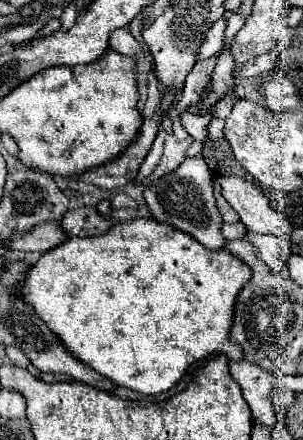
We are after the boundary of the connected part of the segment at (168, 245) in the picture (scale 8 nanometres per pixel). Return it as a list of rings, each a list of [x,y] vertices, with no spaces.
[[[133,219],[133,221],[123,221],[123,225],[119,223],[117,227],[111,229],[111,233],[103,233],[103,235],[95,235],[95,237],[69,237],[59,247],[43,253],[39,257],[39,261],[35,265],[31,265],[31,269],[25,273],[25,279],[17,285],[17,293],[25,301],[25,305],[29,305],[41,317],[41,321],[51,329],[51,333],[61,341],[65,351],[71,353],[75,359],[79,359],[89,369],[103,375],[105,379],[113,381],[115,385],[137,391],[139,395],[159,395],[159,393],[165,393],[171,387],[175,387],[191,365],[199,363],[201,359],[205,359],[211,353],[229,355],[229,359],[233,359],[233,361],[243,358],[239,345],[233,345],[229,341],[229,325],[233,321],[235,297],[249,279],[251,279],[251,269],[247,267],[247,263],[243,263],[239,257],[231,255],[229,251],[215,253],[215,251],[205,249],[199,241],[195,241],[187,233],[173,229],[171,225],[161,225],[153,219]]]

